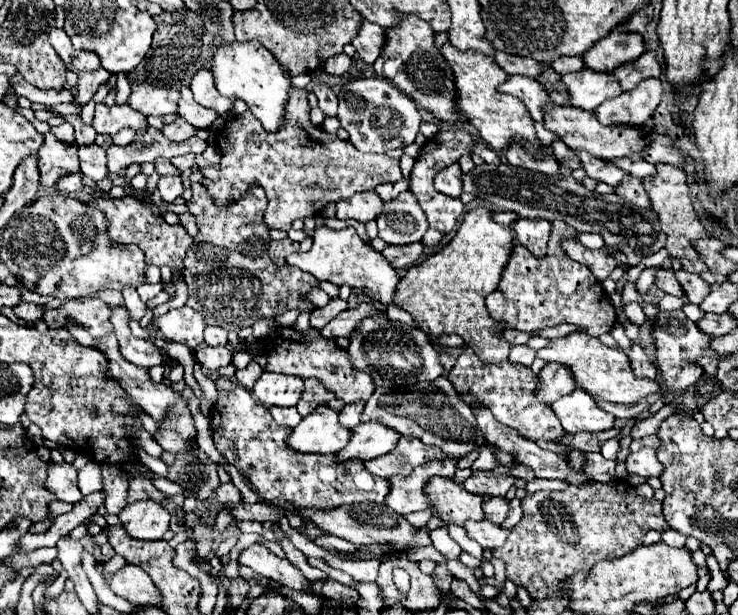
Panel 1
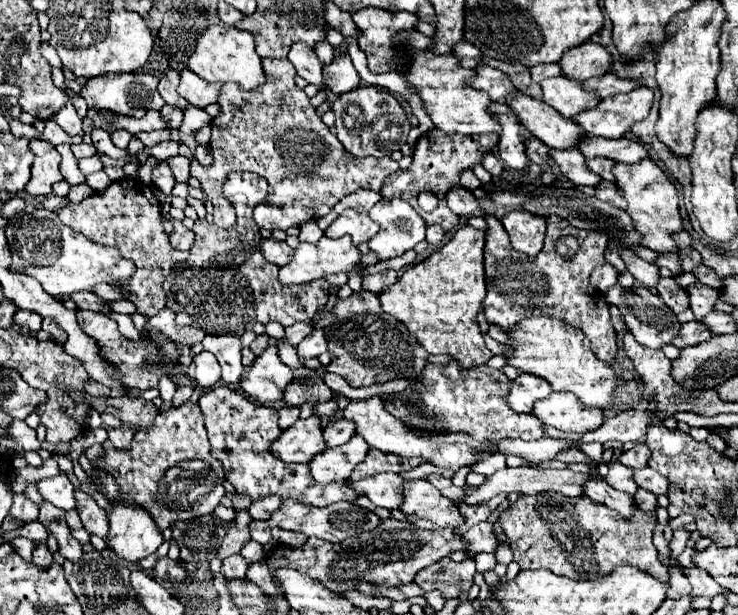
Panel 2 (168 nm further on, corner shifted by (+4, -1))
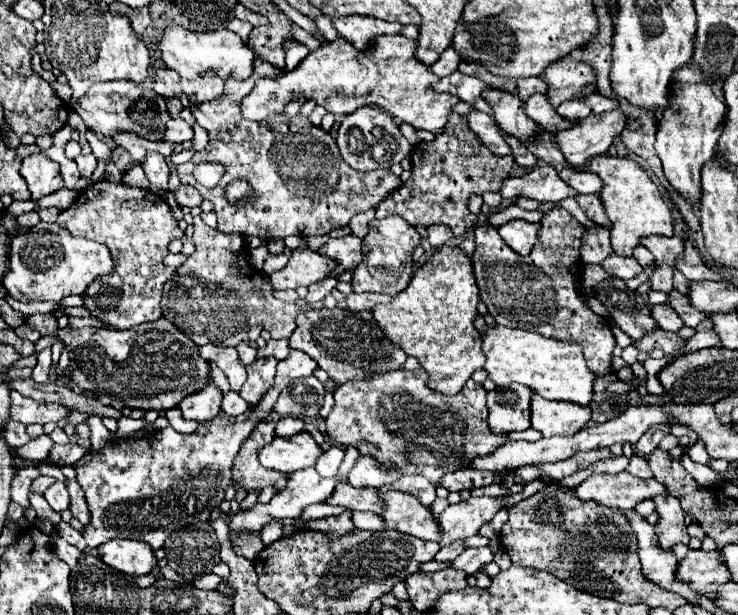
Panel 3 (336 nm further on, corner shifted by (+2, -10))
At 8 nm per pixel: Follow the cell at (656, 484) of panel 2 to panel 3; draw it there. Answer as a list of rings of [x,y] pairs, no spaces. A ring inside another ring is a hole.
[[[655,495],[653,503],[659,513],[659,523],[655,525],[659,547],[671,551],[677,543],[689,545],[687,525],[685,525],[685,511],[681,509],[679,501],[673,495]]]

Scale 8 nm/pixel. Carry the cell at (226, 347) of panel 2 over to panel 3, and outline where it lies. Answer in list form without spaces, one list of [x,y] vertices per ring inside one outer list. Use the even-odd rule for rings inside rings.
[[[227,391],[227,393],[223,395],[223,405],[221,405],[221,409],[225,411],[225,415],[237,417],[237,415],[245,413],[247,407],[249,407],[249,405],[241,399],[241,395],[239,395],[237,391]]]

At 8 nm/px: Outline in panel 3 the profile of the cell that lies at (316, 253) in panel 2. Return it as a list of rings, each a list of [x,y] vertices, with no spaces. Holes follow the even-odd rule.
[[[309,247],[293,251],[293,257],[289,263],[269,275],[273,289],[297,289],[297,287],[309,287],[311,283],[317,283],[331,275],[331,271],[337,267],[337,261],[331,257],[325,257],[317,251],[311,251]]]

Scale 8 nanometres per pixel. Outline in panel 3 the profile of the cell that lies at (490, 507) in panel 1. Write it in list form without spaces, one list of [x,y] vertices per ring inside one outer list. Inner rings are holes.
[[[469,547],[453,561],[453,567],[465,571],[467,575],[473,575],[481,565],[487,565],[491,561],[493,561],[493,553],[489,547]]]

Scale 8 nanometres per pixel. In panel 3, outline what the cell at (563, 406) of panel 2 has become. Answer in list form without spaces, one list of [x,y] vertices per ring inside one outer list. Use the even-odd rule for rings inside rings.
[[[539,395],[531,399],[531,427],[537,429],[543,437],[559,435],[573,437],[581,427],[591,419],[589,407],[577,407],[575,403],[549,401]]]

